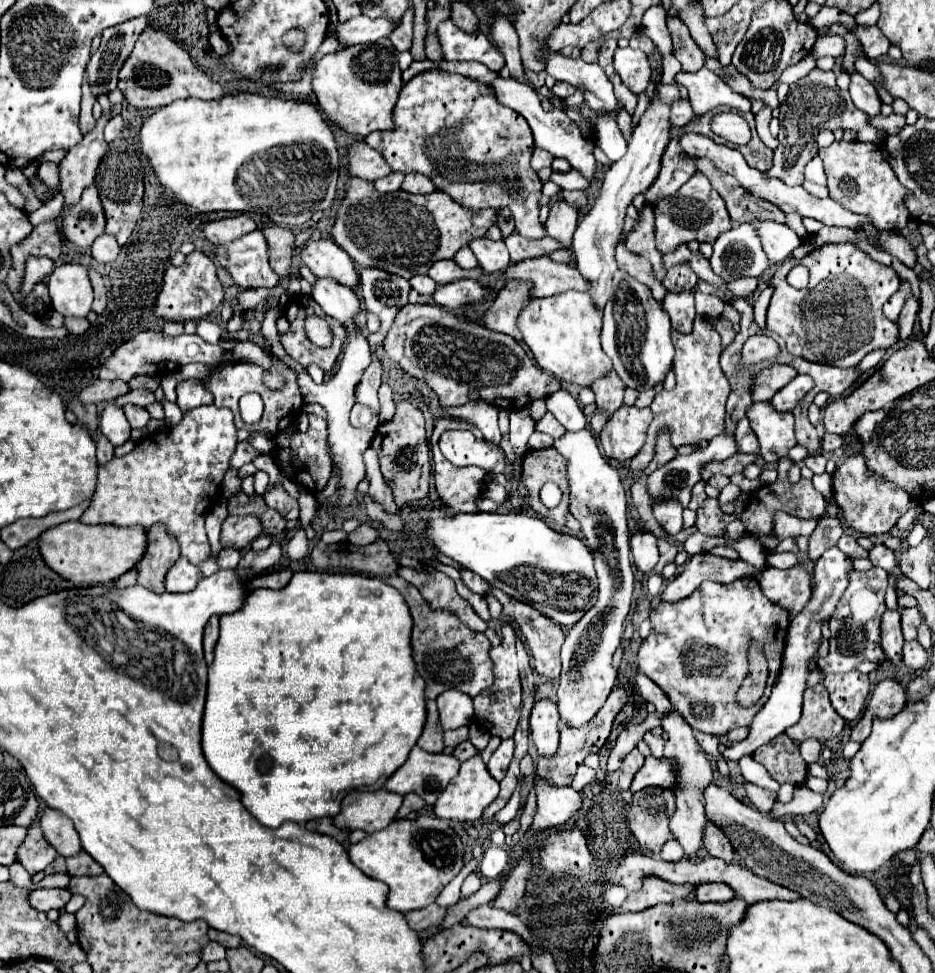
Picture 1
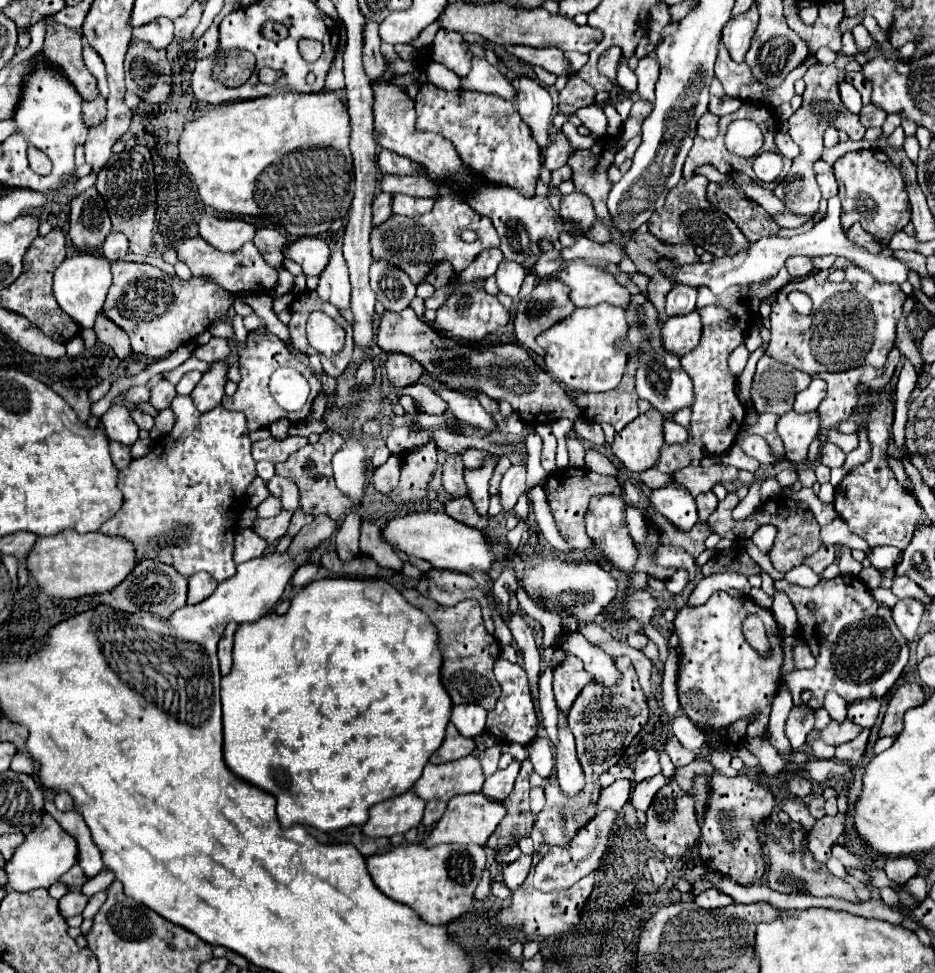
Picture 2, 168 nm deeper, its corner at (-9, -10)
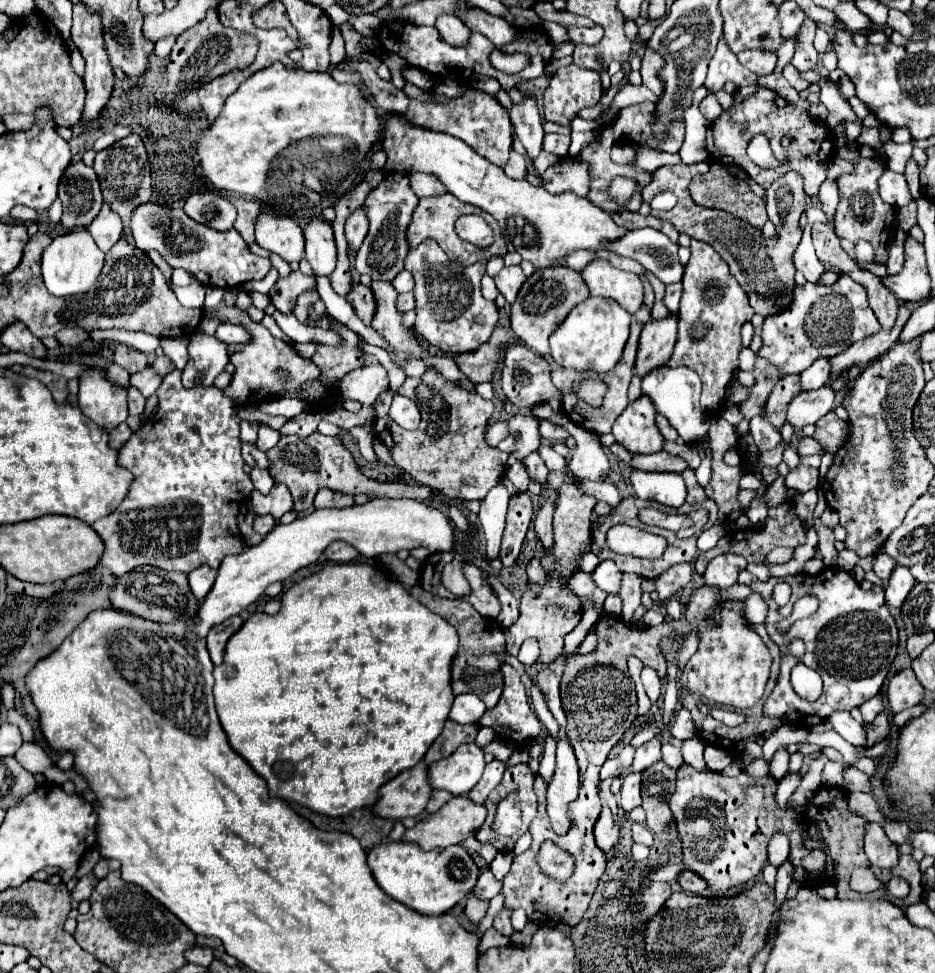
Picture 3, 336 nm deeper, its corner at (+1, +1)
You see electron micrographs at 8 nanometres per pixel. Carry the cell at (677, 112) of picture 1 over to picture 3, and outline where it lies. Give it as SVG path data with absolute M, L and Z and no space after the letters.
M707 95L707 97L699 103L699 111L703 113L703 117L705 117L709 123L713 123L723 109L721 109L721 105L717 103L717 99L715 99L713 95Z

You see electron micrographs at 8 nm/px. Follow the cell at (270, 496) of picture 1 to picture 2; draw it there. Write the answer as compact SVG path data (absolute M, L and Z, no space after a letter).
M275 474L275 476L267 482L267 488L269 488L269 492L271 492L273 496L281 498L285 510L291 510L291 512L297 512L297 510L299 510L299 490L297 490L297 484L295 484L293 480Z

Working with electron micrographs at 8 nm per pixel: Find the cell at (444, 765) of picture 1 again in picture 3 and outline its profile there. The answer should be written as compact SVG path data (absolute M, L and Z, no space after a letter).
M465 743L449 757L429 765L427 775L433 789L445 789L451 795L467 795L481 779L483 767L483 749L475 743Z

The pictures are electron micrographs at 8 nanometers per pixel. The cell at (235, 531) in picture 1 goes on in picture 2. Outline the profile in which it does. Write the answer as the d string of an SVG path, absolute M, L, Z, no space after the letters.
M281 510L281 514L277 514L273 518L257 518L255 524L253 524L253 532L273 544L275 540L279 540L279 538L285 536L285 532L289 528L291 516L293 516L293 512Z

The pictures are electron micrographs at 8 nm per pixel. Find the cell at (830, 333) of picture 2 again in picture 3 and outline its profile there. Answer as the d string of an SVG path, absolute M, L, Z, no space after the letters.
M843 273L837 279L837 283L833 283L831 287L819 287L815 283L805 283L803 287L795 285L791 303L783 311L765 317L763 329L761 329L763 345L759 349L759 355L769 359L775 367L779 367L779 371L783 375L801 373L813 361L817 361L819 357L835 357L835 355L843 353L847 347L851 347L855 341L861 341L861 339L867 339L867 337L875 335L879 329L881 329L881 325L879 325L873 309L869 307L867 289L861 283L853 281L847 273Z

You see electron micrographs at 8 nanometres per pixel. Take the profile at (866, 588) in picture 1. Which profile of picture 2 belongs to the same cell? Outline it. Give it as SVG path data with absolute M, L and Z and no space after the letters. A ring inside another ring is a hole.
M837 576L833 580L823 578L813 588L795 586L787 580L775 580L773 586L775 590L783 590L795 606L803 638L811 644L811 630L815 636L815 668L795 670L785 676L795 706L805 704L819 710L823 708L823 698L829 690L837 692L847 704L853 704L853 700L883 698L893 688L909 660L909 642L893 624L891 610L879 604L857 576ZM807 602L817 604L815 614L807 610Z

